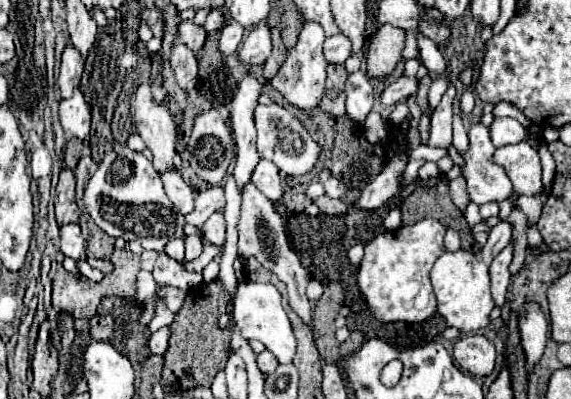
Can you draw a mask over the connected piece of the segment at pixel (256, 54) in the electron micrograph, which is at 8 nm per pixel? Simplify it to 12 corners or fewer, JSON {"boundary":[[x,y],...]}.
{"boundary":[[260,23],[238,49],[246,67],[270,57],[270,27]]}

